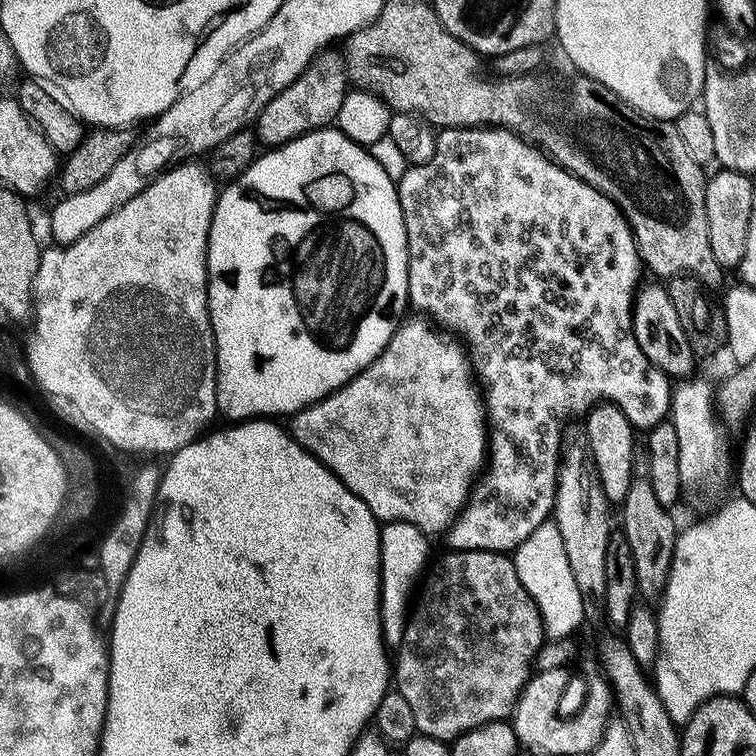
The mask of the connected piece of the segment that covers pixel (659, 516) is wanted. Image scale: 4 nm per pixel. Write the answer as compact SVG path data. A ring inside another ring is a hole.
M637 455L633 464L633 478L626 498L621 501L622 525L624 537L630 544L631 556L634 558L636 590L641 597L655 601L663 593L670 566L673 562L674 546L679 536L679 527L671 512L664 504L658 502L654 488L650 484L649 464L645 455Z

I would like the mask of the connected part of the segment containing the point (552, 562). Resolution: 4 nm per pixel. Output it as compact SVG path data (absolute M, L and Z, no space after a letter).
M555 521L543 523L534 534L519 545L512 554L515 573L523 588L530 594L543 619L545 635L549 639L571 637L580 622L585 619L584 600L566 559L561 532Z

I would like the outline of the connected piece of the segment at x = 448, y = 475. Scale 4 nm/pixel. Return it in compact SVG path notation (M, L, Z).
M408 318L401 323L400 327L396 329L396 333L390 338L388 345L382 350L382 354L378 354L378 358L374 358L374 362L370 362L370 366L366 366L357 376L352 377L338 390L331 392L329 396L315 400L313 404L308 404L295 413L291 417L290 431L292 436L311 456L318 458L318 462L326 465L359 500L366 502L366 506L371 510L377 521L390 524L406 522L418 526L418 530L422 530L426 534L433 534L432 532L443 534L448 531L452 521L460 515L464 505L468 503L468 498L472 495L472 486L485 467L488 455L486 409L484 397L477 381L474 379L472 365L463 343L459 339L449 338L435 323L424 318L416 319L420 320Z

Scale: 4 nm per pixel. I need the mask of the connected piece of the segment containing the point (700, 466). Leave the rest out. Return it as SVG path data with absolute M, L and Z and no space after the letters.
M681 379L673 387L670 423L674 426L674 434L678 434L678 474L683 499L700 508L711 509L721 499L719 496L728 479L731 476L733 479L734 456L728 453L729 433L716 410L713 381L696 379Z

